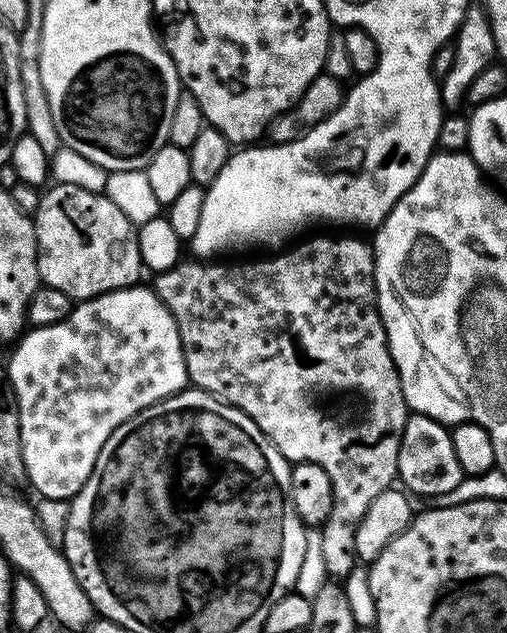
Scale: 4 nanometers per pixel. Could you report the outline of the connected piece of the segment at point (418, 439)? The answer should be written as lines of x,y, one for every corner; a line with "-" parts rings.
410,414
399,445
397,479
406,492
426,497
450,492
459,485
463,472
451,445
450,428
426,415

